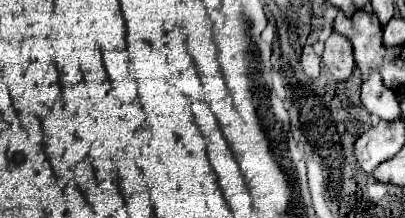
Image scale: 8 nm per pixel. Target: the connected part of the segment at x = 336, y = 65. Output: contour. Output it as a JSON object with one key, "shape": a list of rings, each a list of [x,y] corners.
{"shape":[[[332,32],[332,36],[326,40],[322,62],[332,72],[334,78],[346,80],[352,74],[352,70],[354,70],[352,44],[344,36]]]}

